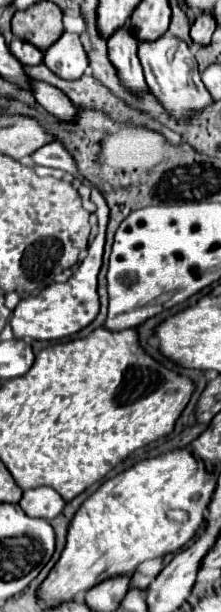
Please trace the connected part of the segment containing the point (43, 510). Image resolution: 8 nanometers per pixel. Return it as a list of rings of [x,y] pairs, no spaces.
[[[50,487],[24,491],[24,497],[20,499],[20,507],[26,511],[26,515],[44,519],[54,519],[64,509],[64,505],[66,501]]]

